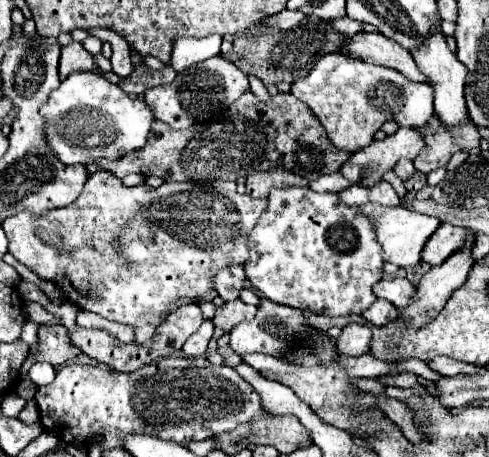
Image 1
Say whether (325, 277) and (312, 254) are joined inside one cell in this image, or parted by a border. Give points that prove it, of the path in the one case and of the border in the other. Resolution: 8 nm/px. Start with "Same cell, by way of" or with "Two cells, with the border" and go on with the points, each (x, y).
Same cell, by way of (324, 272)

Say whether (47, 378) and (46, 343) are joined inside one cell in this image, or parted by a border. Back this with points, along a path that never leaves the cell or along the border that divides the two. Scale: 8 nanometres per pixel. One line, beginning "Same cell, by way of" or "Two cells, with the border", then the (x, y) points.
Two cells, with the border (29, 375), (29, 368), (31, 368), (31, 366), (33, 366), (35, 362), (45, 361), (46, 363), (52, 364), (56, 369)

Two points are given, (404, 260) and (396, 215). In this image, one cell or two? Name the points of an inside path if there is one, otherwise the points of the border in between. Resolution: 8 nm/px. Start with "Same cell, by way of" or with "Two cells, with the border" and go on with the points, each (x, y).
Same cell, by way of (405, 237)

